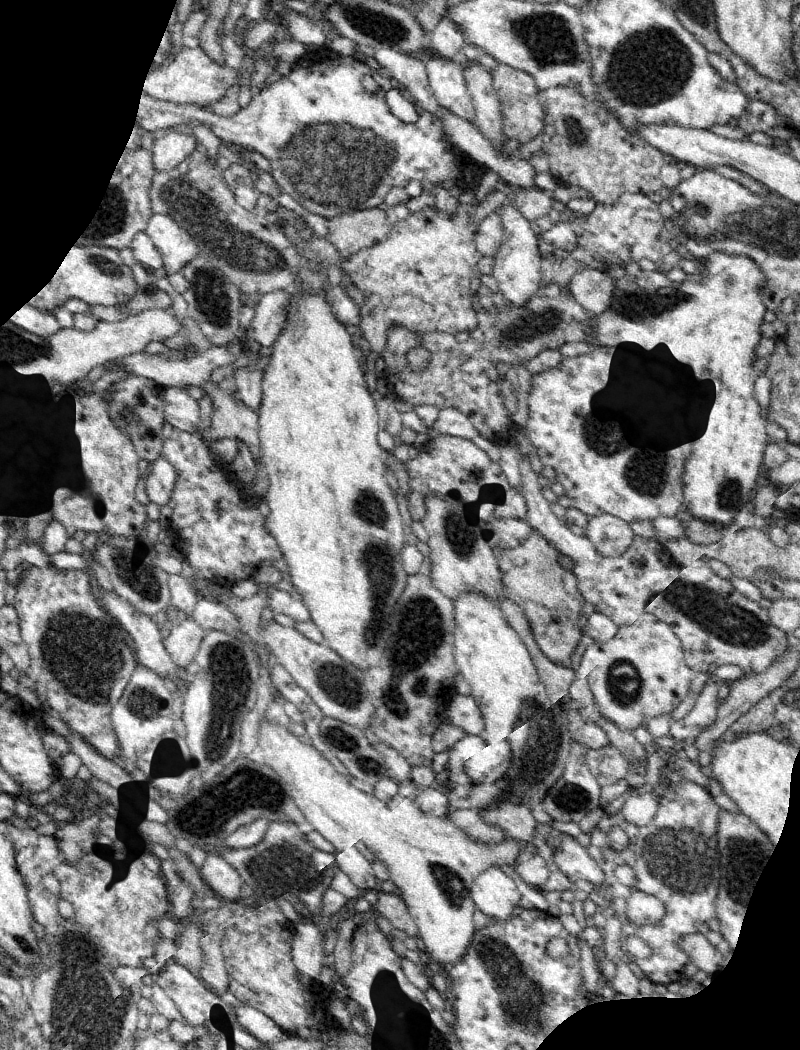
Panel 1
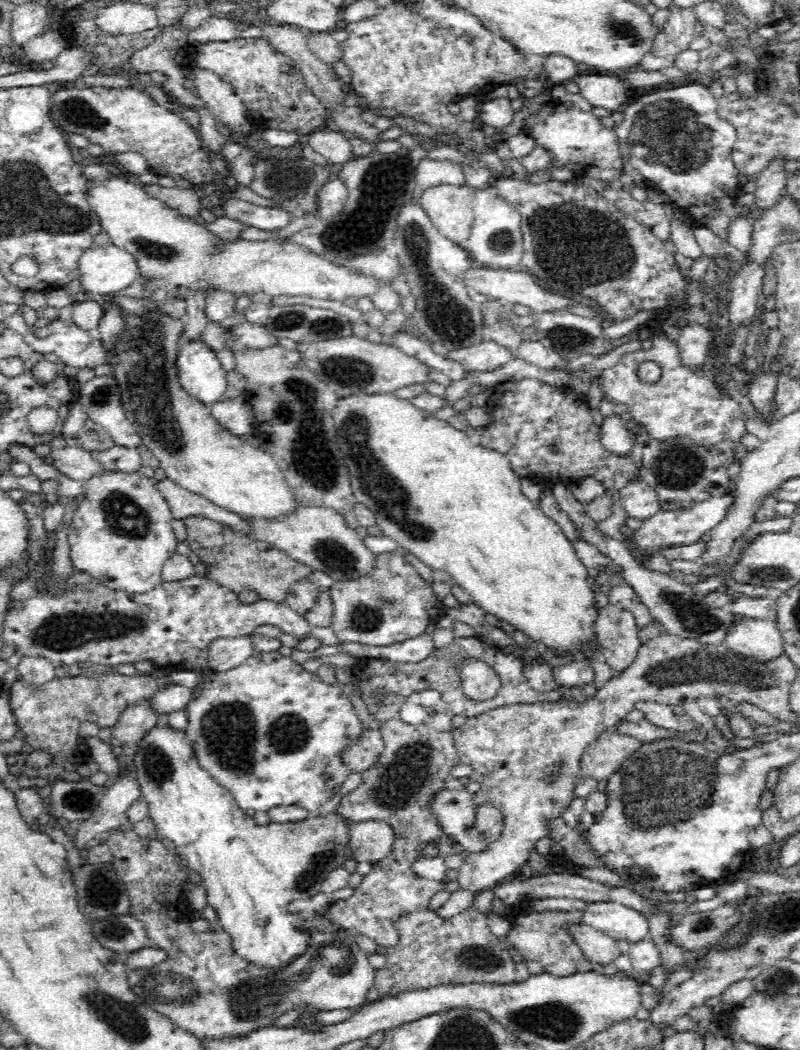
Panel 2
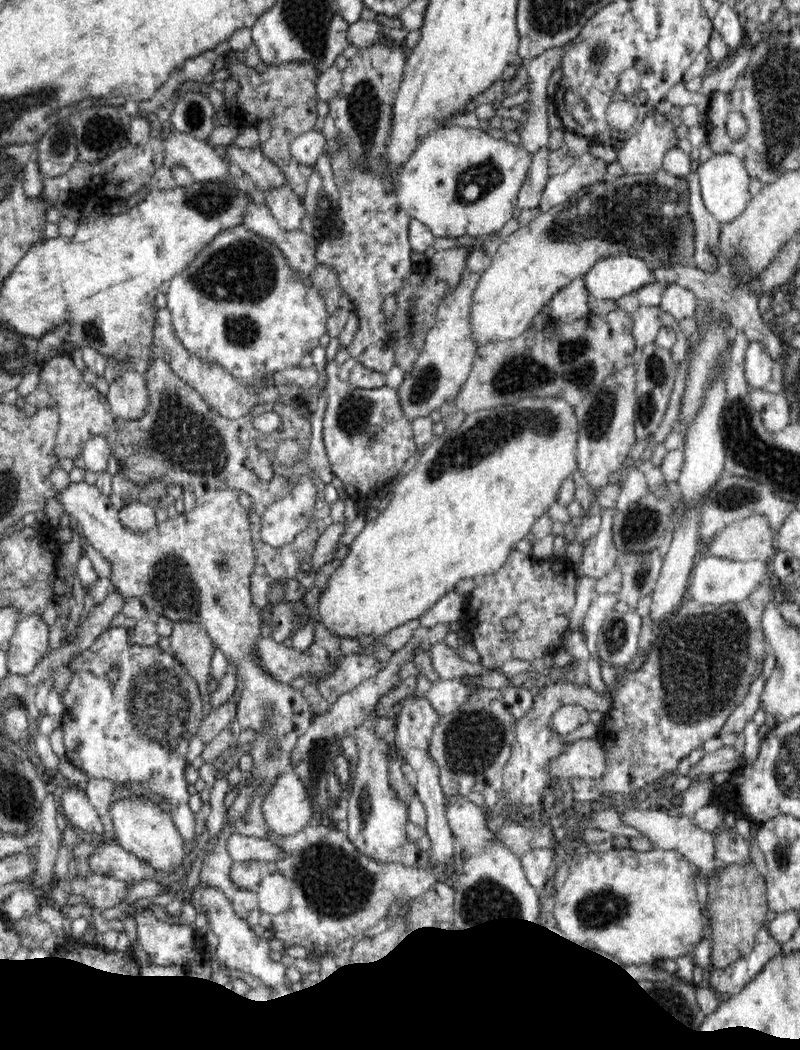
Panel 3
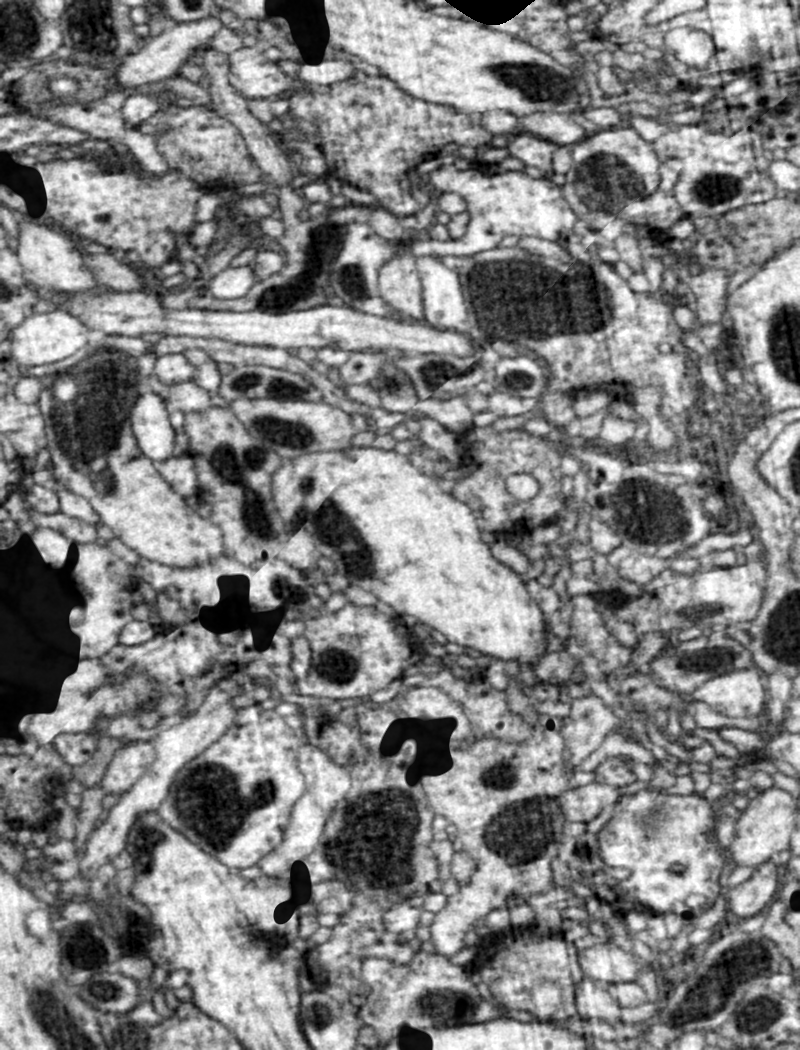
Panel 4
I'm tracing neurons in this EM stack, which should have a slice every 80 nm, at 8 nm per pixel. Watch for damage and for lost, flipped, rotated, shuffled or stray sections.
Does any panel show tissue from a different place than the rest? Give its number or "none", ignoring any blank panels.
none

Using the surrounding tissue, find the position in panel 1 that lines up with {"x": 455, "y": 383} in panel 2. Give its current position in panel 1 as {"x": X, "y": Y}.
{"x": 264, "y": 615}

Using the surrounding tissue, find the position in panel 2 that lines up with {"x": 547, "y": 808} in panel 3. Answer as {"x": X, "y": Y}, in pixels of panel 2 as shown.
{"x": 738, "y": 390}

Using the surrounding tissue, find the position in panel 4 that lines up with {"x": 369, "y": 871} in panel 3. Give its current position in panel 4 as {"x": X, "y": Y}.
{"x": 787, "y": 597}

